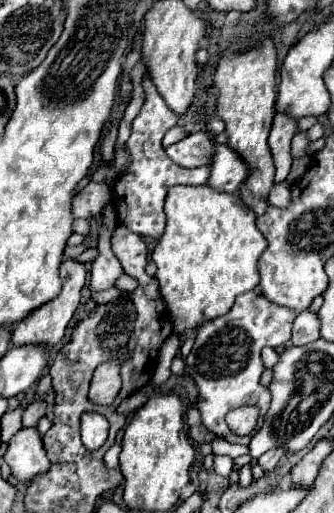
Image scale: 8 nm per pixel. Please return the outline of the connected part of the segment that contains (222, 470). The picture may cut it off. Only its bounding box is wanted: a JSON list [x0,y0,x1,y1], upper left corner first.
[214,456,234,476]

